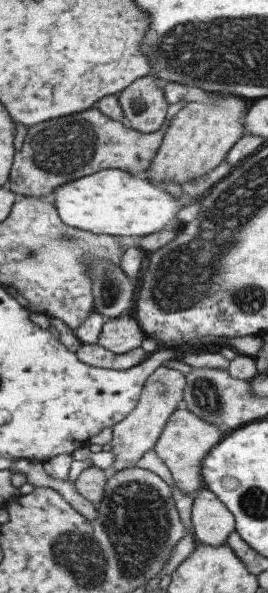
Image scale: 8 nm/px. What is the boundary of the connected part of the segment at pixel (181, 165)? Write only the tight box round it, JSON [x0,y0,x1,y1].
[146,94,246,185]

